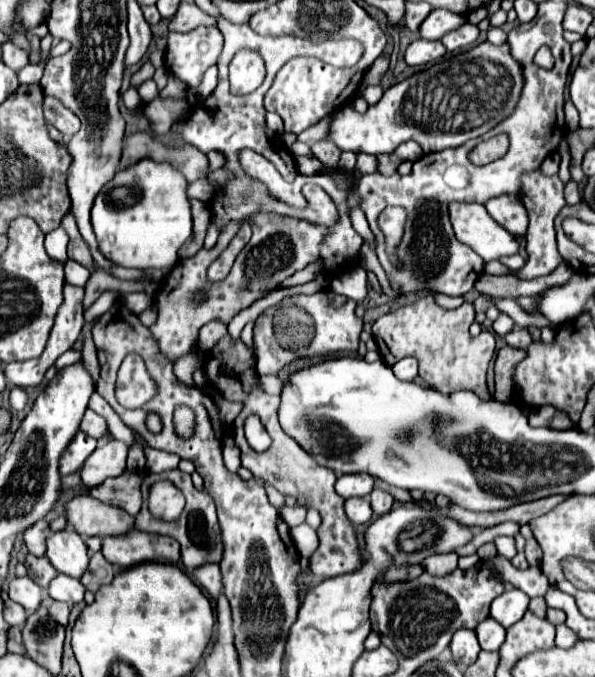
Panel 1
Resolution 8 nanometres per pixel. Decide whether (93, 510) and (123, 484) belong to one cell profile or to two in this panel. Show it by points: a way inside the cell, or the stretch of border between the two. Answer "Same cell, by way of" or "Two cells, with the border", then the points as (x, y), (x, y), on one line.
Two cells, with the border (86, 492), (90, 497), (93, 497), (95, 500), (101, 501), (103, 504), (119, 507), (120, 509), (125, 509), (130, 515), (135, 516)

